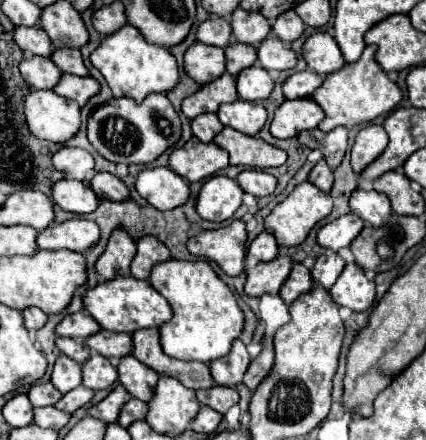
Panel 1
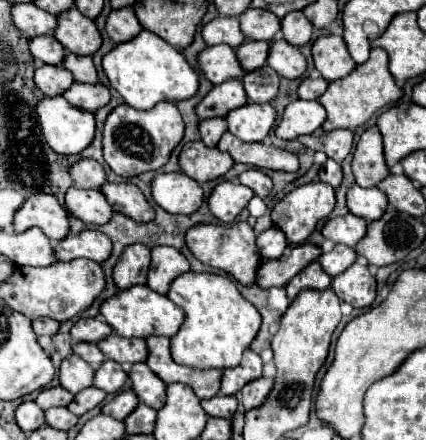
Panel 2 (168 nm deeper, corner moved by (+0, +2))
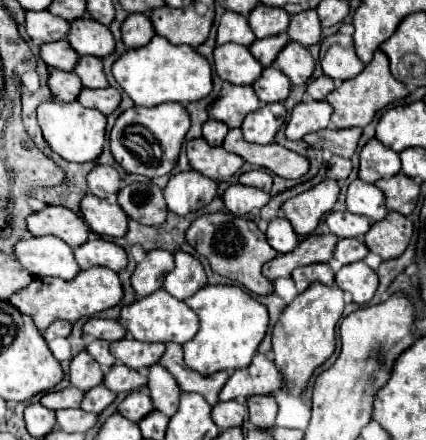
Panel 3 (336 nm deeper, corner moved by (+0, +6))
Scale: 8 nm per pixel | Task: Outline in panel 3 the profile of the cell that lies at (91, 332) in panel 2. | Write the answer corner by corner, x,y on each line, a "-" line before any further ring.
89,318
85,324
83,324
83,334
89,334
93,338
99,338
99,340
107,340
107,342
113,342
113,340
121,340
125,336
125,328
115,322
115,320
103,320
103,318

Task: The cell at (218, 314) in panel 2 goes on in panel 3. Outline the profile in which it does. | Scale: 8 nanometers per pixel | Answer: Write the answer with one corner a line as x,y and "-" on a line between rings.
205,284
197,294
185,298
199,316
199,332
183,344
185,364
199,374
237,370
249,366
259,342
267,332
267,308
235,284

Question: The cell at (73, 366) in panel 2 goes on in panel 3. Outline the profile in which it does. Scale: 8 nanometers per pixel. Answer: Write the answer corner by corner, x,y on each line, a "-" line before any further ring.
79,352
69,364
69,382
79,390
89,390
103,380
101,366
87,354

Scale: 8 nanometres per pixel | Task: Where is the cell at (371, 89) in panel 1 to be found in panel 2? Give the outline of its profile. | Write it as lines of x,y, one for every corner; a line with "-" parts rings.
373,48
365,64
359,64
349,76
331,82
325,94
319,98
319,102
327,110
327,120
323,124
323,130
327,132
337,128
355,130
357,126
365,124
377,110
385,108
387,104
395,104
401,96
403,96
403,90
395,84
389,72
389,56
381,48

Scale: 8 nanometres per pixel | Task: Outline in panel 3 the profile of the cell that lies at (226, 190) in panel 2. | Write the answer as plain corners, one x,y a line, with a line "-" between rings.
231,184
225,192
223,192
223,204
225,208
235,214
235,216
245,216
253,210
263,208
269,202
269,194
261,192
253,186
243,186
243,184

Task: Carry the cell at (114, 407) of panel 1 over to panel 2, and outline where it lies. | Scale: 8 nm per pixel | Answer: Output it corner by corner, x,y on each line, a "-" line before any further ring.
123,390
115,396
115,400
111,400
109,404
103,406
103,414
113,416
117,420
125,420
139,404
139,398
133,390

